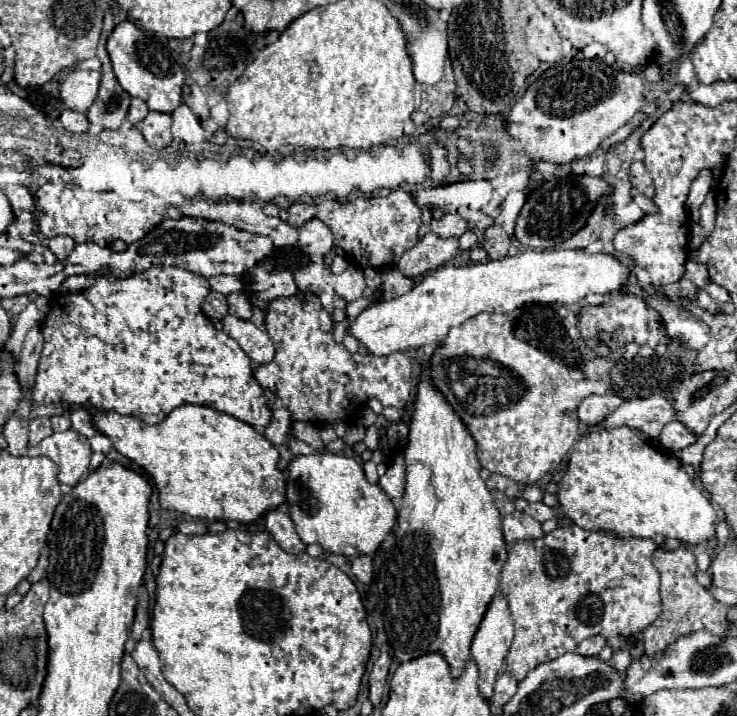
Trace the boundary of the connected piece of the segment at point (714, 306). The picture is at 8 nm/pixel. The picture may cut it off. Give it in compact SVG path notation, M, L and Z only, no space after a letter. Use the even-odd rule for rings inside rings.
M700 290L700 292L698 292L698 304L700 304L704 310L708 310L710 314L716 314L716 312L720 310L718 302L716 302L706 290Z

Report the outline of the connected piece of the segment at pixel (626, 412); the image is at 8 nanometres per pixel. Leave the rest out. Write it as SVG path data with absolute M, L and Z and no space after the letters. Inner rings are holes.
M652 394L648 398L632 398L610 412L600 426L602 428L618 428L628 426L644 432L650 438L658 438L664 424L668 424L674 416L674 406L662 394Z

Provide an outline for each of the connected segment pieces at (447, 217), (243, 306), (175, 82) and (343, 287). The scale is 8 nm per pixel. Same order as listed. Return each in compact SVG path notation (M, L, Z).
M444 214L440 220L432 220L430 230L440 238L460 238L464 232L468 232L468 224L456 214Z
M242 292L228 296L228 310L230 310L230 314L234 314L242 320L252 318L252 306L250 306L250 302L246 300L246 296Z
M126 20L114 28L106 42L106 50L110 56L112 72L122 86L124 92L128 92L132 98L140 98L146 102L148 110L152 112L166 112L170 114L174 108L182 104L182 84L184 84L184 72L182 68L166 58L162 52L162 46L156 36L150 32L144 32L134 22Z
M348 266L342 274L332 276L332 288L334 288L334 294L340 296L344 302L354 302L354 300L362 298L364 290L366 290L362 270Z

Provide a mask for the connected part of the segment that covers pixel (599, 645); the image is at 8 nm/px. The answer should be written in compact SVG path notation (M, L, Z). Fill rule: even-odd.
M594 636L594 638L588 638L588 640L580 642L576 652L582 654L582 656L598 656L604 646L606 646L606 640L602 636Z

